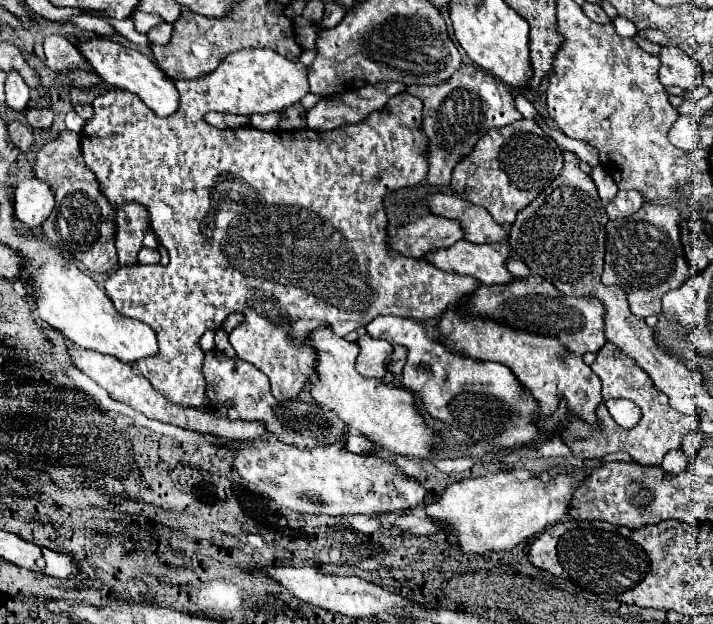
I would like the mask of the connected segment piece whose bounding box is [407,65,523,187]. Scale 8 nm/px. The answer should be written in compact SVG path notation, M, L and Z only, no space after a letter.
M463 65L451 79L439 85L409 85L407 91L423 101L423 133L427 135L427 181L433 187L449 187L453 167L465 159L475 143L493 127L505 127L523 115L513 103L511 89L477 65Z

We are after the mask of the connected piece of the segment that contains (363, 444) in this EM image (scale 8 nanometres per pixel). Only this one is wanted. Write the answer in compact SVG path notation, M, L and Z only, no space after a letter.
M353 431L345 432L344 443L346 448L352 453L368 455L374 450L374 445L365 436L354 434Z

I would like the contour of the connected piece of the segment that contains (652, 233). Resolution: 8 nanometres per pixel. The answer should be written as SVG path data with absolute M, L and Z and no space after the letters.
M643 203L643 207L627 219L613 219L607 223L605 241L605 271L601 281L617 285L627 293L631 313L645 319L661 313L661 297L667 291L679 289L693 273L681 243L681 213L673 205Z

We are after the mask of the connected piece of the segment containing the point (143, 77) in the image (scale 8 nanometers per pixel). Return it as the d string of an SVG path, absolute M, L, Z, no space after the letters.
M91 37L87 39L87 43L75 43L77 51L89 61L89 65L95 69L95 73L109 85L131 91L135 95L141 97L141 101L151 107L157 115L171 115L173 111L177 111L177 103L179 103L179 93L173 85L173 81L143 53L123 47L119 43L113 43L105 37Z

